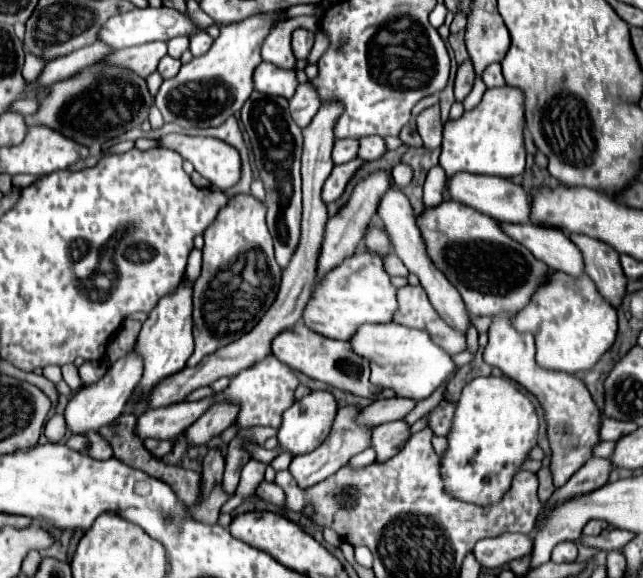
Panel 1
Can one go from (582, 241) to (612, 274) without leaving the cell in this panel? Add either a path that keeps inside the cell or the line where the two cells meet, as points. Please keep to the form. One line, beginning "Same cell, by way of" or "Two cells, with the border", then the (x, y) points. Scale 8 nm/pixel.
Same cell, by way of (599, 250)

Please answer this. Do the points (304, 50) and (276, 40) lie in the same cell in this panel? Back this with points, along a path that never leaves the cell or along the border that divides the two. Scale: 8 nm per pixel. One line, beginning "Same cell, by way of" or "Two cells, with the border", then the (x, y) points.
Two cells, with the border (297, 59), (294, 56), (291, 47), (292, 34), (298, 28), (308, 29), (309, 31), (315, 31)

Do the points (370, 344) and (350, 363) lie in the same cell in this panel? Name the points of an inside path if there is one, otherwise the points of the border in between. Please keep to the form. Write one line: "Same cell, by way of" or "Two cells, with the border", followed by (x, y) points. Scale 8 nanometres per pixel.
Two cells, with the border (349, 341), (353, 351), (363, 357), (364, 360), (367, 360), (371, 366), (370, 380), (374, 384), (392, 389), (397, 394), (397, 397)

